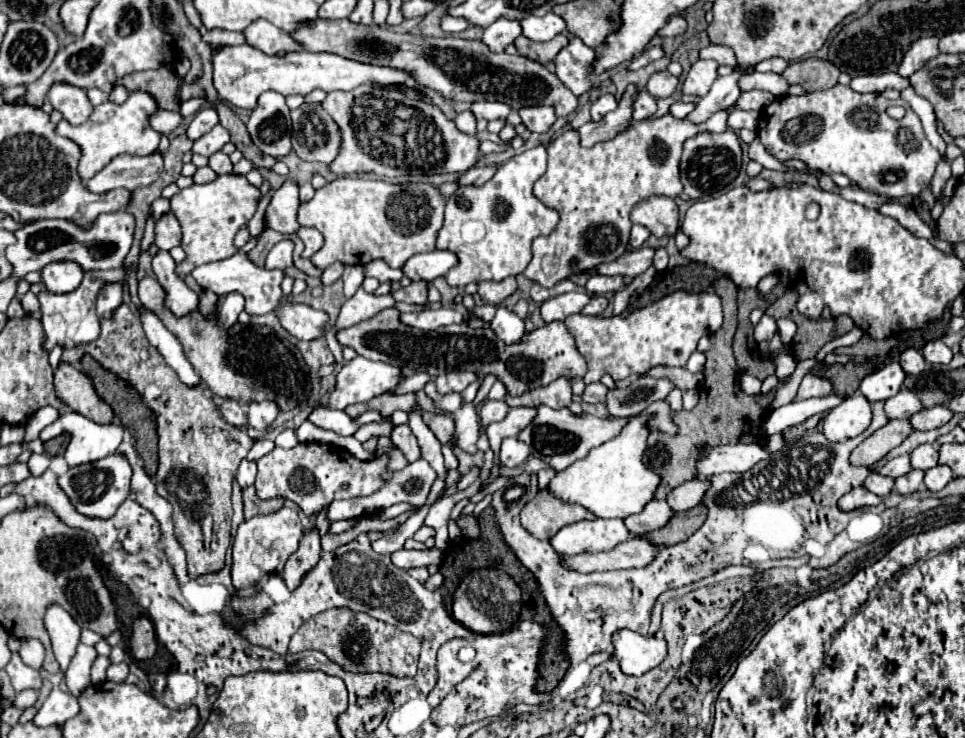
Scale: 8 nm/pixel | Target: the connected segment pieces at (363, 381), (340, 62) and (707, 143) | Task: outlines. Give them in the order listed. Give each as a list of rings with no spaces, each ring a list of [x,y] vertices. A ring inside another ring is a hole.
[[[356,356],[350,362],[342,366],[342,370],[336,374],[336,386],[330,392],[330,408],[332,410],[344,410],[350,404],[356,402],[368,402],[368,398],[374,398],[382,394],[382,386],[396,386],[402,380],[402,370],[396,366],[390,366],[386,362],[372,362],[364,356]]]
[[[242,44],[242,46],[224,46],[214,54],[214,88],[218,90],[222,100],[244,110],[254,110],[258,106],[258,96],[266,90],[274,90],[284,96],[290,96],[290,94],[306,96],[316,88],[324,92],[354,90],[356,86],[366,82],[374,82],[382,86],[406,84],[412,88],[420,88],[402,70],[368,66],[368,64],[340,58],[338,54],[326,54],[326,52],[312,54],[302,50],[302,52],[288,52],[286,56],[268,56],[268,54],[260,54],[260,50],[248,44]]]
[[[726,130],[722,134],[700,132],[694,138],[688,138],[684,142],[684,152],[680,160],[680,180],[684,184],[680,198],[682,200],[702,200],[702,198],[710,198],[726,190],[740,172],[740,158],[742,158],[740,140],[732,130]]]

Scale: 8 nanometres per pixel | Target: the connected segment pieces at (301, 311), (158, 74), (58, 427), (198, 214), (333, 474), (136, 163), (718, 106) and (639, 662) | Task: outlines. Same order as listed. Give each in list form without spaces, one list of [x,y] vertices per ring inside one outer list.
[[[282,298],[276,314],[282,328],[298,340],[314,340],[324,336],[324,328],[328,324],[328,314],[306,304],[294,304],[290,298]]]
[[[164,66],[164,70],[148,70],[148,72],[132,72],[122,76],[120,80],[114,82],[114,86],[124,86],[128,92],[148,92],[160,110],[174,110],[178,112],[178,104],[174,100],[176,88],[178,88],[178,76],[174,70],[168,70],[168,66]]]
[[[66,408],[66,410],[62,410],[62,414],[60,414],[60,418],[56,422],[52,422],[50,426],[46,426],[40,432],[40,440],[46,442],[46,440],[50,440],[50,438],[54,438],[54,436],[58,436],[62,432],[70,432],[70,442],[68,442],[68,448],[64,452],[64,458],[66,458],[68,466],[74,468],[74,466],[88,464],[88,462],[94,462],[94,460],[100,460],[100,458],[106,458],[106,456],[114,454],[116,448],[122,442],[124,426],[120,426],[120,422],[100,426],[100,424],[96,424],[96,422],[92,422],[92,420],[88,420],[88,418],[84,418],[84,416],[80,416],[80,414]]]
[[[224,174],[218,176],[214,182],[208,184],[192,184],[190,188],[182,190],[180,194],[172,196],[170,204],[172,210],[176,210],[176,216],[180,218],[182,224],[182,248],[186,252],[186,260],[182,264],[176,266],[176,272],[184,278],[186,274],[192,272],[192,268],[204,264],[204,262],[214,262],[214,260],[224,260],[230,258],[232,254],[236,254],[236,246],[232,246],[232,238],[236,234],[236,230],[240,230],[240,226],[244,226],[256,212],[256,198],[260,196],[260,190],[250,186],[250,182],[244,176],[236,176],[236,174]]]
[[[320,442],[298,444],[290,450],[274,448],[270,454],[258,460],[258,476],[256,476],[258,498],[268,500],[268,498],[282,496],[294,500],[304,510],[304,514],[310,516],[310,514],[318,514],[332,500],[368,496],[380,490],[380,486],[384,486],[384,480],[390,474],[386,470],[386,462],[388,462],[386,456],[374,458],[372,462],[362,462],[348,452],[342,454],[340,460],[336,456],[338,450]]]
[[[158,152],[144,158],[120,156],[114,158],[96,176],[92,176],[86,182],[86,188],[98,194],[110,192],[114,188],[126,188],[132,192],[140,186],[150,186],[160,176],[160,172],[162,172],[162,156]]]
[[[740,70],[732,72],[730,76],[720,76],[714,86],[710,88],[710,92],[698,100],[696,108],[686,116],[686,120],[694,122],[694,124],[702,124],[706,122],[714,112],[726,110],[736,106],[738,96],[740,96],[740,88],[738,88],[738,78],[742,76]]]
[[[618,630],[612,638],[614,656],[624,674],[642,676],[656,668],[666,658],[666,640],[656,636],[642,636],[632,630]]]

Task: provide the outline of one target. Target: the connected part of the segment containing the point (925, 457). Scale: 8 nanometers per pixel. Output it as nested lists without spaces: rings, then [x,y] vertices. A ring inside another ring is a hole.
[[[920,444],[910,454],[910,466],[918,470],[928,470],[938,464],[938,446],[936,444]]]

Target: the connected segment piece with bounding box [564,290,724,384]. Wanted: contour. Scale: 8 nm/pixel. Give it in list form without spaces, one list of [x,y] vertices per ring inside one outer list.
[[[680,290],[648,304],[642,310],[632,312],[626,318],[572,314],[564,324],[576,338],[576,346],[588,362],[588,374],[584,382],[590,384],[598,382],[602,374],[610,374],[614,380],[624,380],[632,374],[642,376],[654,366],[686,366],[690,354],[696,352],[698,340],[720,330],[722,322],[722,302],[718,294],[692,294]]]

